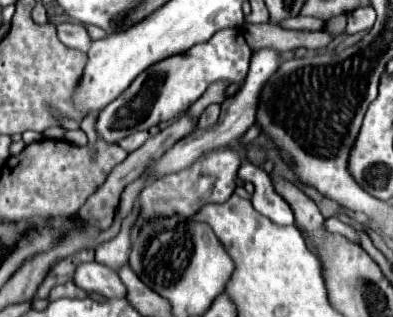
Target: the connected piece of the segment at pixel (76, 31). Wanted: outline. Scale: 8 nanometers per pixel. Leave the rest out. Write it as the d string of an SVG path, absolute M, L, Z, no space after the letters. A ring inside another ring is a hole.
M61 23L61 25L57 25L57 33L59 33L59 39L63 45L77 49L81 53L87 53L93 43L87 29L79 23Z

